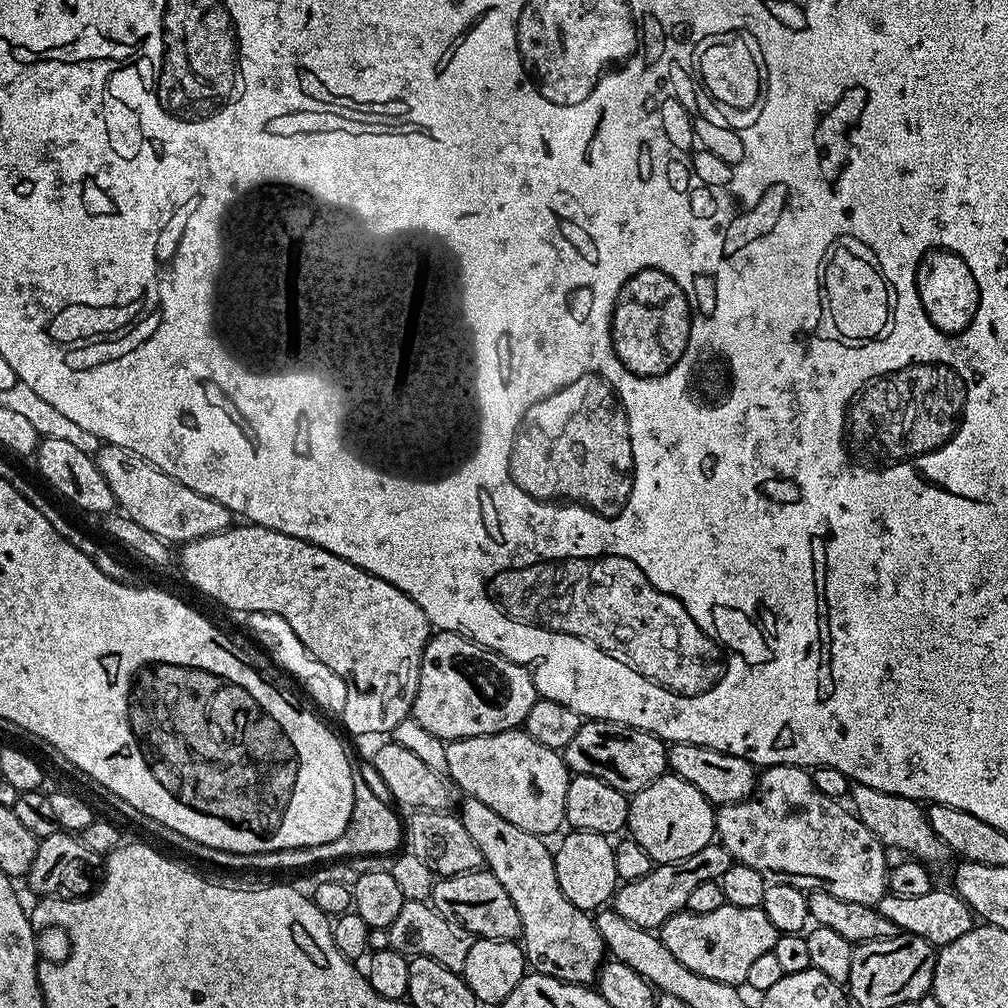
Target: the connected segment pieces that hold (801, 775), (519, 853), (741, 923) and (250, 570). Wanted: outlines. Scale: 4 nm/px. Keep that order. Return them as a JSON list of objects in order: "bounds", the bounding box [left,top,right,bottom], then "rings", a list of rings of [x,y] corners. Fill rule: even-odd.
[{"bounds":[715,764,889,906],"rings":[[[770,764],[759,773],[756,791],[747,800],[737,804],[721,804],[715,809],[716,836],[718,837],[719,844],[732,855],[735,863],[750,866],[750,870],[758,870],[758,874],[762,874],[762,878],[767,880],[769,884],[785,884],[786,886],[803,888],[807,893],[814,890],[826,890],[826,894],[834,894],[834,898],[842,898],[846,902],[862,902],[863,904],[873,906],[879,905],[880,900],[888,892],[889,853],[884,845],[881,844],[880,839],[857,818],[855,811],[849,810],[847,807],[844,809],[844,806],[839,800],[826,798],[826,794],[822,794],[822,790],[818,790],[818,786],[814,786],[812,773],[809,769],[795,768],[789,764]]]},{"bounds":[458,798,606,985],"rings":[[[471,798],[463,802],[465,804],[458,809],[462,826],[466,826],[466,831],[469,832],[470,838],[474,838],[478,850],[482,850],[487,871],[492,872],[494,878],[502,882],[502,886],[506,886],[506,894],[510,894],[510,902],[514,902],[516,907],[527,963],[543,976],[553,976],[559,980],[565,980],[568,984],[591,985],[600,975],[601,965],[606,959],[606,949],[596,929],[595,919],[589,913],[583,912],[581,908],[575,908],[566,898],[566,894],[562,894],[558,886],[553,849],[547,848],[544,845],[547,843],[541,837],[530,834],[514,826],[514,822],[506,822],[506,818],[494,814],[490,806]]]},{"bounds":[658,903,776,985],"rings":[[[725,903],[710,914],[694,914],[687,910],[675,912],[658,930],[659,938],[666,942],[670,954],[694,974],[714,978],[714,982],[743,985],[750,974],[750,966],[770,952],[776,945],[776,928],[766,918],[763,907],[743,908]]]},{"bounds":[178,522,430,736],"rings":[[[247,522],[237,523],[235,526],[226,529],[225,532],[210,534],[206,538],[198,538],[197,540],[190,541],[189,544],[185,544],[179,549],[178,564],[179,560],[180,568],[184,571],[185,578],[202,595],[209,596],[212,600],[217,600],[222,607],[233,608],[237,614],[269,612],[270,614],[278,614],[282,618],[286,618],[290,630],[294,630],[294,634],[298,634],[302,646],[306,646],[306,650],[310,650],[310,654],[316,656],[318,662],[330,666],[330,670],[334,670],[334,674],[338,674],[348,683],[348,697],[346,698],[346,706],[342,713],[346,731],[353,732],[356,736],[376,736],[379,732],[391,734],[394,726],[398,726],[398,722],[402,722],[408,716],[412,715],[412,700],[416,697],[416,691],[418,690],[422,654],[428,644],[430,625],[424,611],[406,594],[402,594],[394,586],[390,586],[390,582],[386,582],[377,576],[371,576],[369,572],[364,572],[358,566],[354,566],[350,562],[346,562],[342,558],[330,554],[330,550],[322,550],[302,538],[287,536],[281,532],[275,532],[269,528],[263,528],[257,524],[249,524]]]}]

